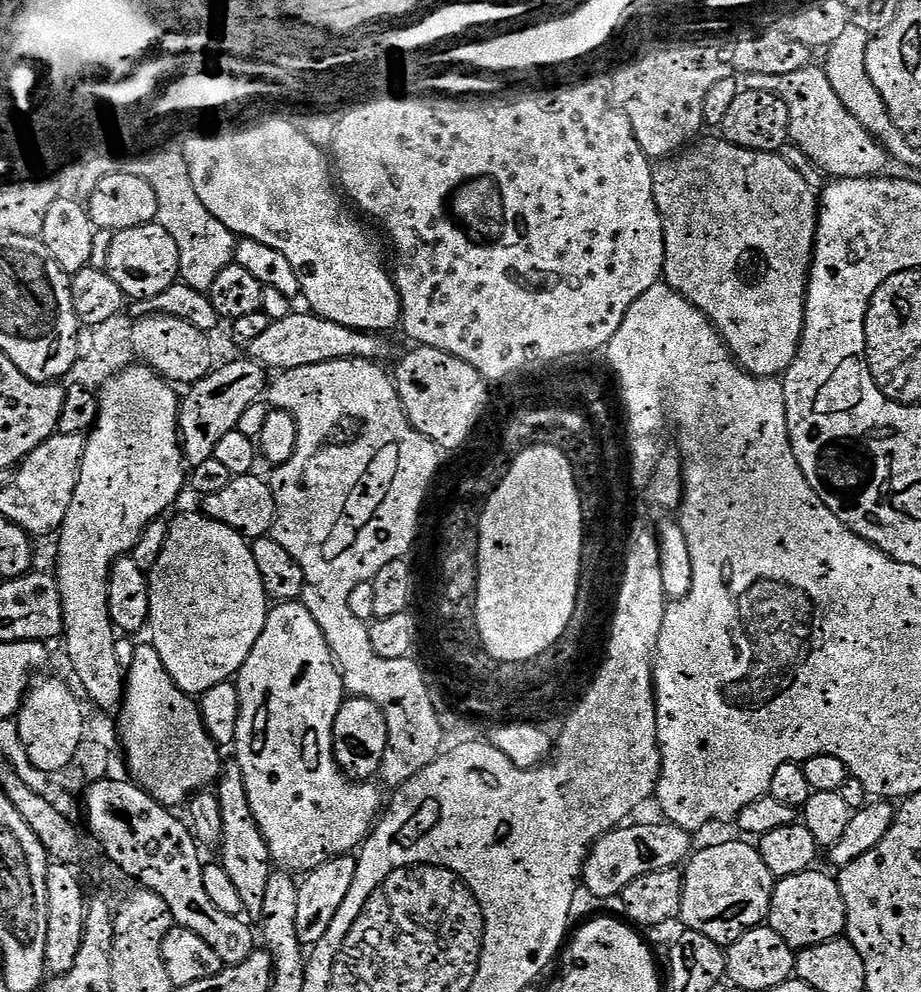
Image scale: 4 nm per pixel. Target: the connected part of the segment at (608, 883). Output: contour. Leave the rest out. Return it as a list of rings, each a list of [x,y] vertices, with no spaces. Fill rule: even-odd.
[[[659,823],[636,824],[633,828],[621,826],[600,837],[584,861],[583,887],[585,884],[596,896],[616,898],[636,879],[648,876],[652,872],[666,871],[667,868],[683,865],[693,851],[693,837],[677,824]]]

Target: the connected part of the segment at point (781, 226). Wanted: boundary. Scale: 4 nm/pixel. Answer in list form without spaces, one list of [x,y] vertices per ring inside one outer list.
[[[723,138],[715,139],[716,140],[710,141],[709,144],[697,143],[695,146],[692,146],[697,146],[697,148],[689,147],[687,150],[681,151],[679,154],[673,154],[667,158],[661,159],[659,163],[653,167],[652,189],[654,190],[654,202],[658,206],[658,214],[660,215],[662,226],[664,227],[664,271],[662,273],[662,280],[663,283],[670,285],[676,292],[681,292],[683,296],[685,296],[687,300],[694,305],[697,310],[699,310],[699,312],[703,312],[704,315],[712,321],[712,325],[719,330],[720,336],[723,338],[725,345],[732,351],[733,356],[740,361],[740,367],[743,368],[745,372],[750,372],[754,376],[776,378],[787,372],[788,367],[792,365],[792,360],[800,348],[800,335],[804,333],[804,300],[808,296],[808,270],[812,266],[812,250],[816,247],[818,196],[815,191],[812,193],[812,188],[808,185],[807,178],[804,177],[803,174],[800,173],[790,161],[783,160],[783,155],[774,152],[757,152],[754,148],[739,148],[733,144],[729,144],[728,141]]]

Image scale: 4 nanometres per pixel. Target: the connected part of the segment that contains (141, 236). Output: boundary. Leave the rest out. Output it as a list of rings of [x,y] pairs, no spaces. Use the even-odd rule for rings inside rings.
[[[160,223],[143,224],[130,230],[115,233],[109,248],[108,273],[118,282],[125,297],[155,301],[180,276],[179,252],[173,238]]]

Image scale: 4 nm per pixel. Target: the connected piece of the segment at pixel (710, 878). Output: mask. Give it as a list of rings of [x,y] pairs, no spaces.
[[[747,839],[744,840],[724,840],[721,844],[712,844],[709,848],[702,849],[700,853],[697,851],[683,869],[684,892],[681,894],[679,923],[684,923],[682,925],[685,929],[705,935],[721,946],[731,946],[750,929],[761,927],[767,921],[772,905],[772,871],[766,866],[759,847]]]

